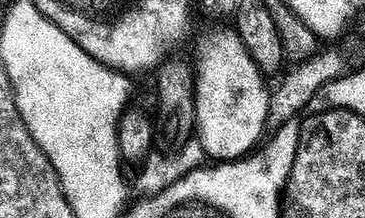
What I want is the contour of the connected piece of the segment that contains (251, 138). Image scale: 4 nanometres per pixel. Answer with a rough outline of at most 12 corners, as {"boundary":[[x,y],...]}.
{"boundary":[[236,29],[196,75],[196,137],[218,163],[252,155],[270,91]]}

